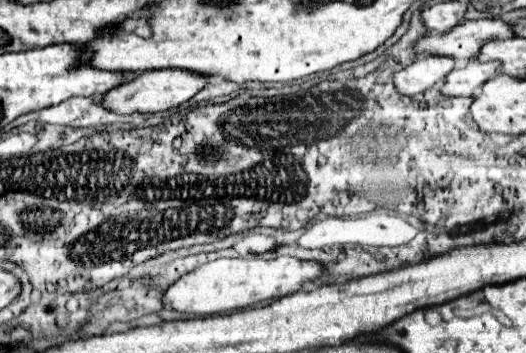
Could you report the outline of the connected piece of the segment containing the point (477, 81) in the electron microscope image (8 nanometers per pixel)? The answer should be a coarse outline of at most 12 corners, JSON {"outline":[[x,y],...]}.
{"outline":[[471,59],[453,69],[441,93],[469,97],[501,69],[501,61]]}

